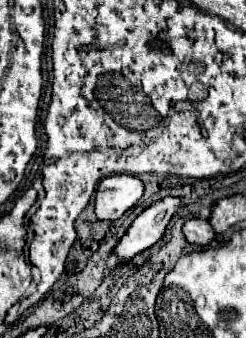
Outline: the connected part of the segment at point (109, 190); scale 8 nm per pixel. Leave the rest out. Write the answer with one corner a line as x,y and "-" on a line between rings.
112,175
98,183
96,199
94,199
94,213
98,221
116,221
120,219
130,207
144,193
144,183
132,175

